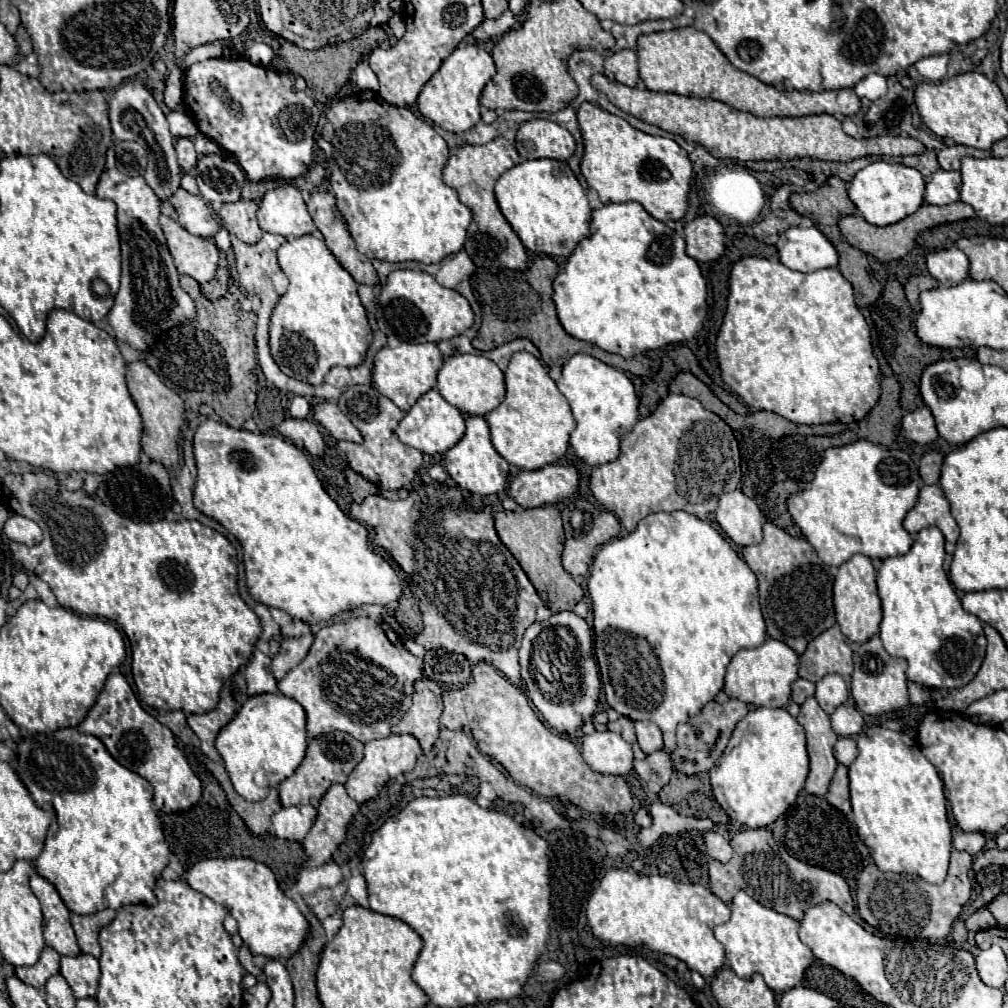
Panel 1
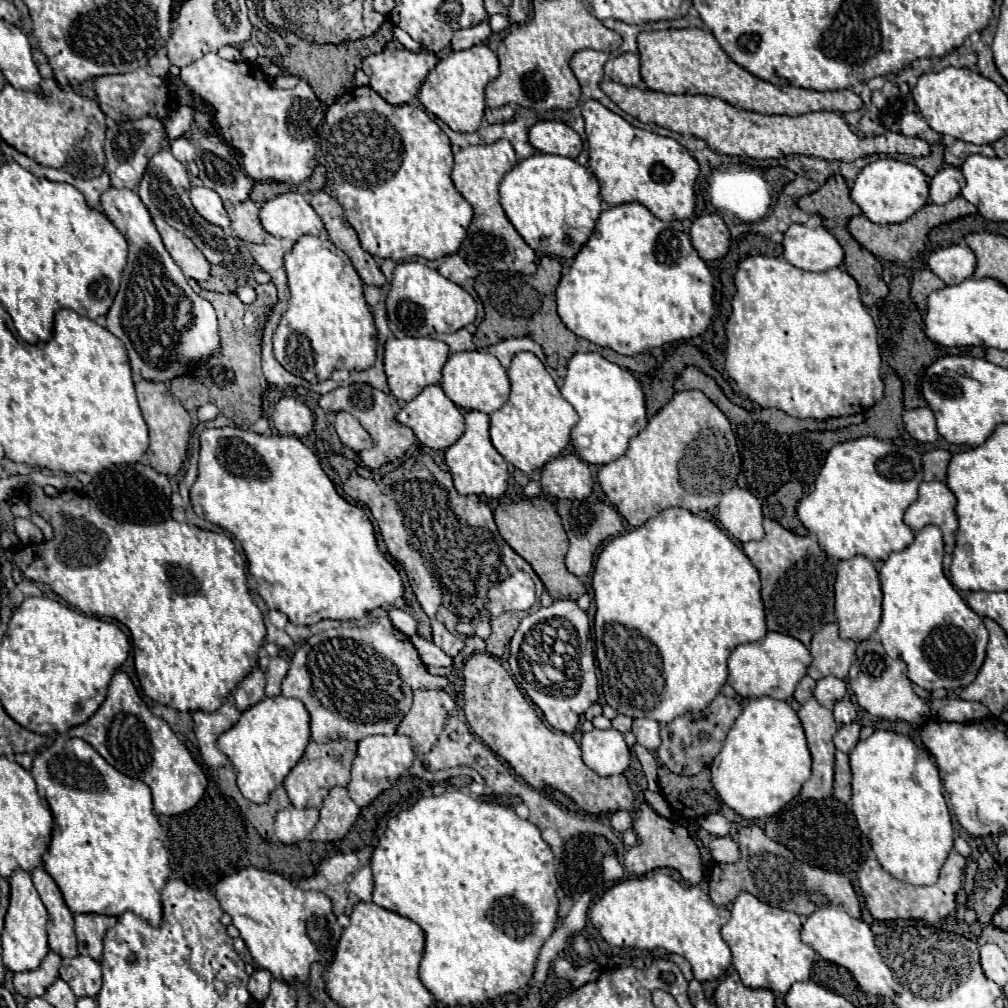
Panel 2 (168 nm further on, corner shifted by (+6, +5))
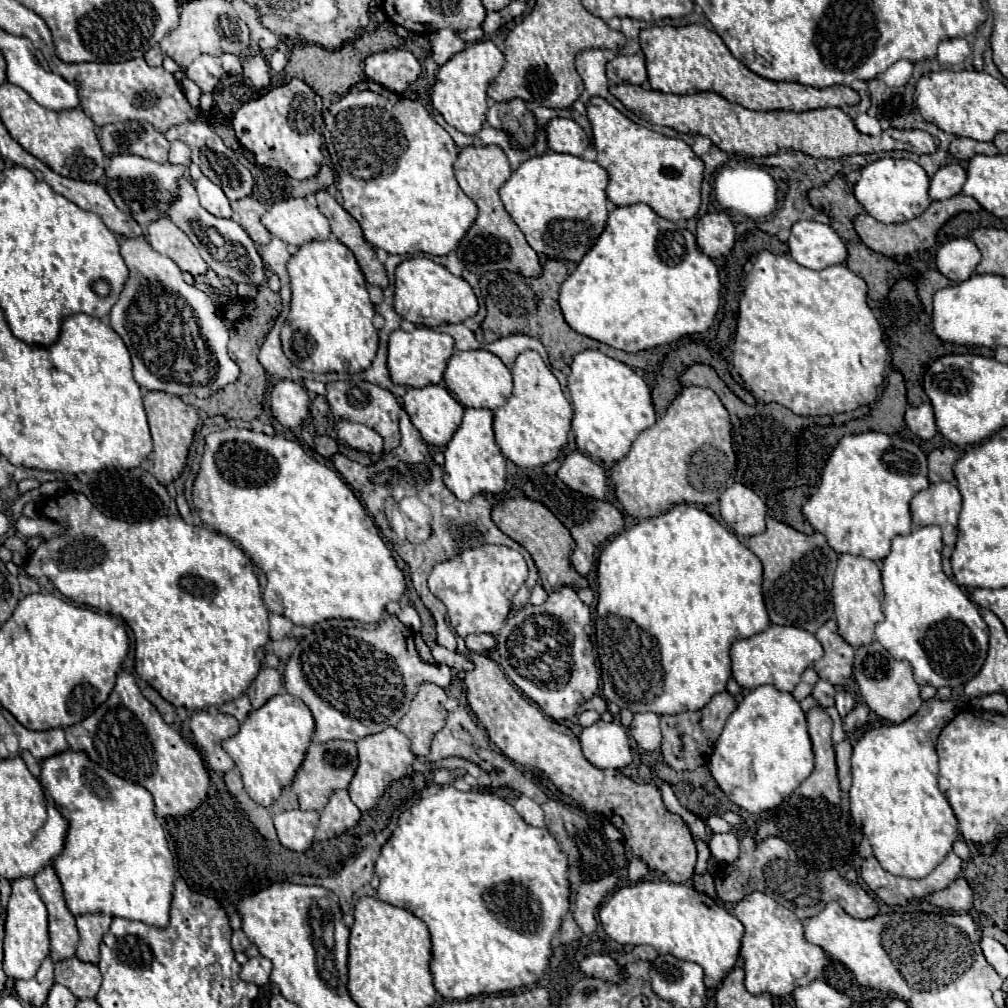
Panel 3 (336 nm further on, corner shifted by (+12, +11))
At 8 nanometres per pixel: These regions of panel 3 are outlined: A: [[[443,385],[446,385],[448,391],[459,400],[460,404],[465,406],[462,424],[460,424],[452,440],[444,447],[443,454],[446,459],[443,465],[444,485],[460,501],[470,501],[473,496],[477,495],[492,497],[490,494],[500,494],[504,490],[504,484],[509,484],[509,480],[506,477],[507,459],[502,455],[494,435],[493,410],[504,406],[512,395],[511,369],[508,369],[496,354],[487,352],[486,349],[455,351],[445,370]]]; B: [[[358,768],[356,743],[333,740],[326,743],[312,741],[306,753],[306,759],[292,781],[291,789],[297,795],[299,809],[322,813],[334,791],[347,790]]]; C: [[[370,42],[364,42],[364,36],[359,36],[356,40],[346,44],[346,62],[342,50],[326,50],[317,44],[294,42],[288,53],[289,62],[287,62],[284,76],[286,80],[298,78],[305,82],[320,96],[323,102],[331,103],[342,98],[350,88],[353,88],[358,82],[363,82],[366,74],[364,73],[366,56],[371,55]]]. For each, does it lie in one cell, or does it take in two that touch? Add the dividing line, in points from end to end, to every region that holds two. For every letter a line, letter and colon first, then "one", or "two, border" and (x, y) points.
A: two, border (465, 408), (484, 407), (492, 411)
B: one
C: one

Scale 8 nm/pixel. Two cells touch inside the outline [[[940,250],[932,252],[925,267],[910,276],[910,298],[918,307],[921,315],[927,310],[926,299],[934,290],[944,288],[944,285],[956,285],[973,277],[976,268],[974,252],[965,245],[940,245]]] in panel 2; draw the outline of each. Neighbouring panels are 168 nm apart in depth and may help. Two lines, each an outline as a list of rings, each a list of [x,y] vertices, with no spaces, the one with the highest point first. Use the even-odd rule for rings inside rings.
[[[957,243],[954,245],[940,245],[940,250],[932,252],[925,266],[934,272],[945,285],[956,285],[973,277],[976,268],[974,252],[965,245]]]
[[[926,266],[910,276],[910,298],[918,307],[921,315],[925,315],[927,310],[926,299],[934,290],[944,288],[944,282],[929,270]]]

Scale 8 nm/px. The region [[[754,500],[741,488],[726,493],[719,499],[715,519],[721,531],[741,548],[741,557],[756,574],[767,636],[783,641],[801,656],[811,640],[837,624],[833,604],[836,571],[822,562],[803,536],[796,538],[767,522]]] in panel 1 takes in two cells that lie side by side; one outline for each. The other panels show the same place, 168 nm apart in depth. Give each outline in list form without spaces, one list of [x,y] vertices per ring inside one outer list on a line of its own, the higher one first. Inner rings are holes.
[[[741,488],[722,495],[715,511],[715,519],[732,543],[739,548],[761,543],[765,516]]]
[[[767,521],[763,524],[761,543],[745,546],[741,552],[758,579],[767,636],[783,641],[801,656],[811,640],[837,624],[833,604],[835,569],[822,562],[803,536],[796,538]]]

